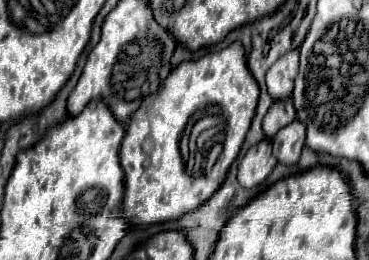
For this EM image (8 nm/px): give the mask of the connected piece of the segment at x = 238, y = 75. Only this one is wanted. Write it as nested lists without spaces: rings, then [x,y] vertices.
[[[238,41],[218,53],[208,53],[196,61],[184,61],[172,69],[170,77],[162,81],[162,89],[146,97],[130,119],[120,147],[120,165],[124,169],[126,189],[124,199],[116,209],[118,217],[124,217],[132,227],[148,227],[154,223],[180,219],[208,201],[224,183],[232,161],[240,153],[256,111],[256,103],[258,85],[246,69],[244,47]]]

